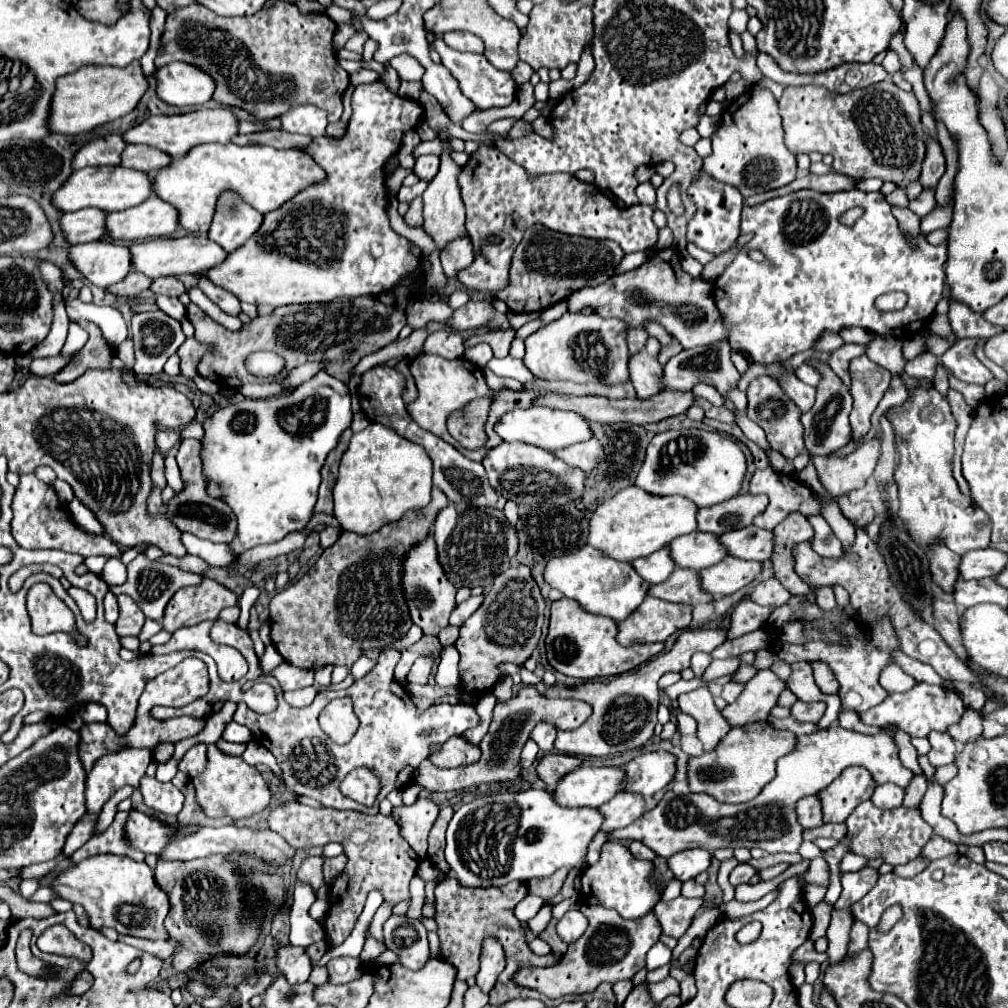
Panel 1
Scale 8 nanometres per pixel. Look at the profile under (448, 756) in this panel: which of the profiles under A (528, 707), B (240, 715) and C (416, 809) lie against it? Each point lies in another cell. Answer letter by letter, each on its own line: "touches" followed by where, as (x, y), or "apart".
A: touches (449, 767)
B: touches (450, 737)
C: apart

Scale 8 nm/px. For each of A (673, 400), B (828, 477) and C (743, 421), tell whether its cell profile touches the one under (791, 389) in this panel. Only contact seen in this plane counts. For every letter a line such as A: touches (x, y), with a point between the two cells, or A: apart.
A: apart
B: apart
C: apart

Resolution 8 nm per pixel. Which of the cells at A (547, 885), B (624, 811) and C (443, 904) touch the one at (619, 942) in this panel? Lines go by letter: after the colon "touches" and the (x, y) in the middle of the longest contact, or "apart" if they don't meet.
A: apart
B: apart
C: touches (531, 966)

